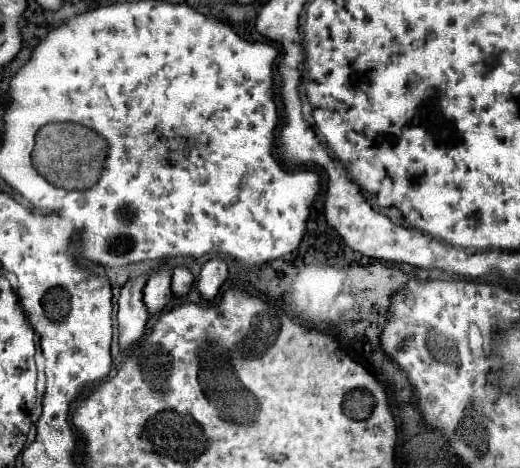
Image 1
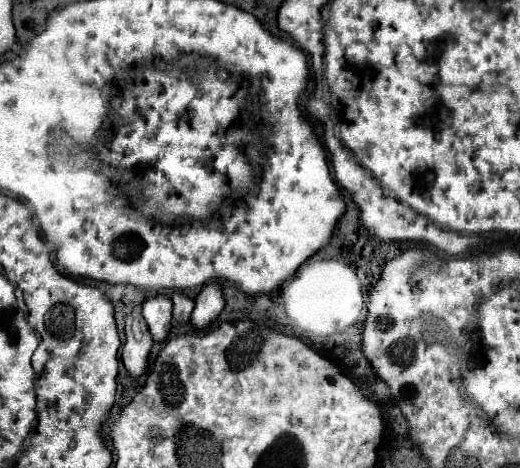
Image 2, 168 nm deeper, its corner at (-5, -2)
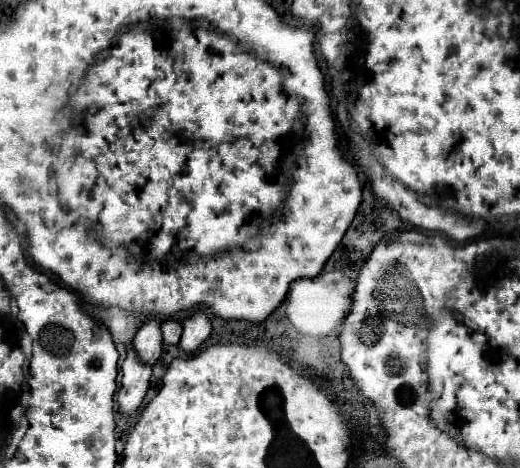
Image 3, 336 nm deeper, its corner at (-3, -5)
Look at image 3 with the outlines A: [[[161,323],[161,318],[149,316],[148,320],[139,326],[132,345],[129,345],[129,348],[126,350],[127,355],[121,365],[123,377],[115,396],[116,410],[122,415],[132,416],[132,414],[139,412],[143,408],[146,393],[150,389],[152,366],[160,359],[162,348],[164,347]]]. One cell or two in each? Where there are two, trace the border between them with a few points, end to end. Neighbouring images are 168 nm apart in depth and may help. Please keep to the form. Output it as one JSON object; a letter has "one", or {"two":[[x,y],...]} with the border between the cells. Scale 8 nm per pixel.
{"A":{"two":[[133,344],[138,357],[151,366]]}}

